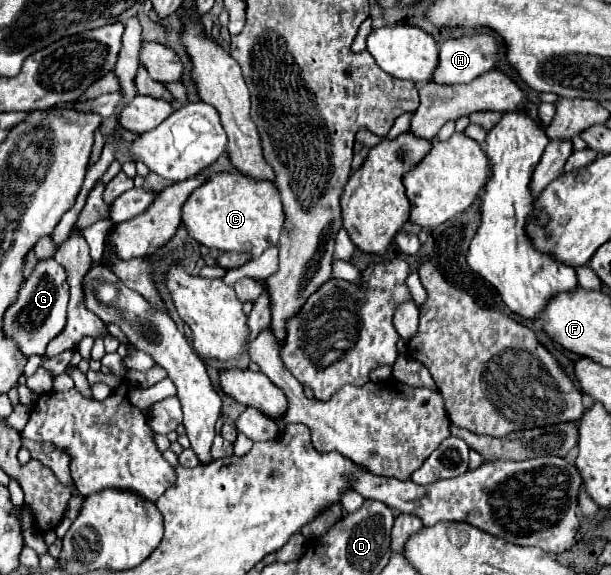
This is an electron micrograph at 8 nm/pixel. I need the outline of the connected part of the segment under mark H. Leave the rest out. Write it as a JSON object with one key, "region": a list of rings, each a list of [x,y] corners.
{"region":[[[491,34],[445,40],[439,48],[439,64],[431,76],[431,82],[441,86],[467,84],[495,66],[497,52],[499,42]]]}

